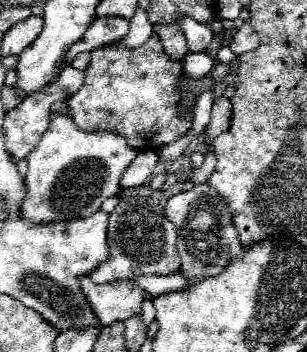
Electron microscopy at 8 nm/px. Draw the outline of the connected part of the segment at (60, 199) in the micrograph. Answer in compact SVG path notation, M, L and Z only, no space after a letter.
M54 115L40 143L26 157L28 173L24 177L26 197L22 203L22 217L30 223L48 223L96 213L104 199L118 193L120 177L136 155L138 151L118 133L82 131L72 117Z

